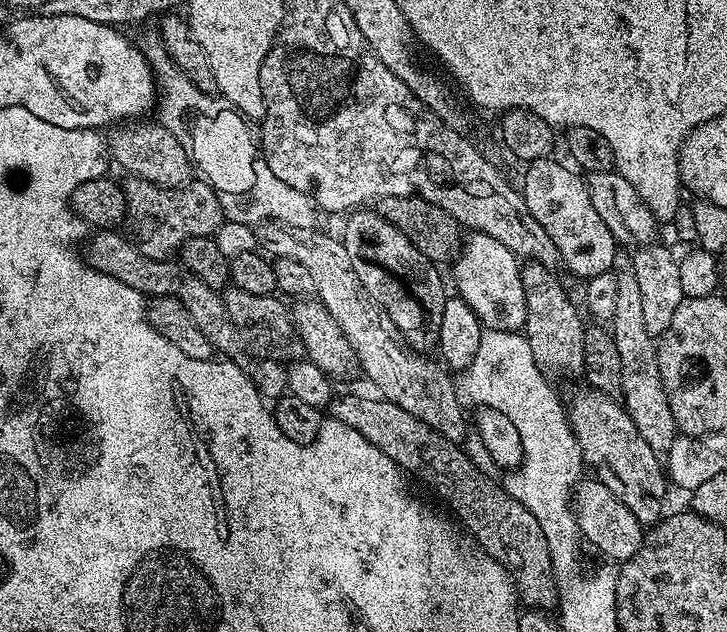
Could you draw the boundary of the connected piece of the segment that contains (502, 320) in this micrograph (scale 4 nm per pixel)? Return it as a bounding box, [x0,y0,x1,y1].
[454,231,526,332]

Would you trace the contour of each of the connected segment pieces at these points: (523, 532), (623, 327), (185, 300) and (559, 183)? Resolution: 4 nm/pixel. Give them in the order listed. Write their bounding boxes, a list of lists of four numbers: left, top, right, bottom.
[[331,396,557,610],[610,266,678,458],[90,230,246,362],[522,158,618,282]]

